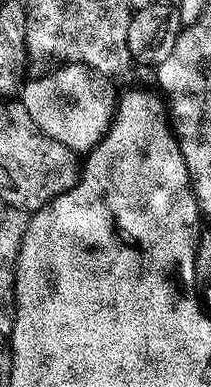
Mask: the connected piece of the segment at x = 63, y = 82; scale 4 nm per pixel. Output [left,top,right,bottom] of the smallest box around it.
[20,64,118,154]

